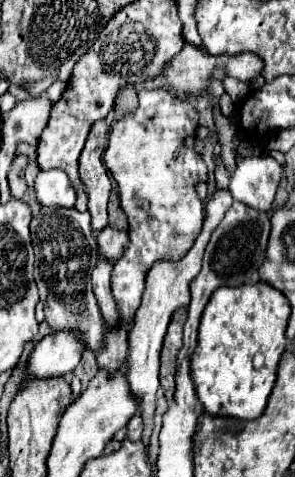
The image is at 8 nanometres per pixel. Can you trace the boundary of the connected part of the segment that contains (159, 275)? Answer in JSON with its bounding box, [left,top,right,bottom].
[127,183,233,445]

